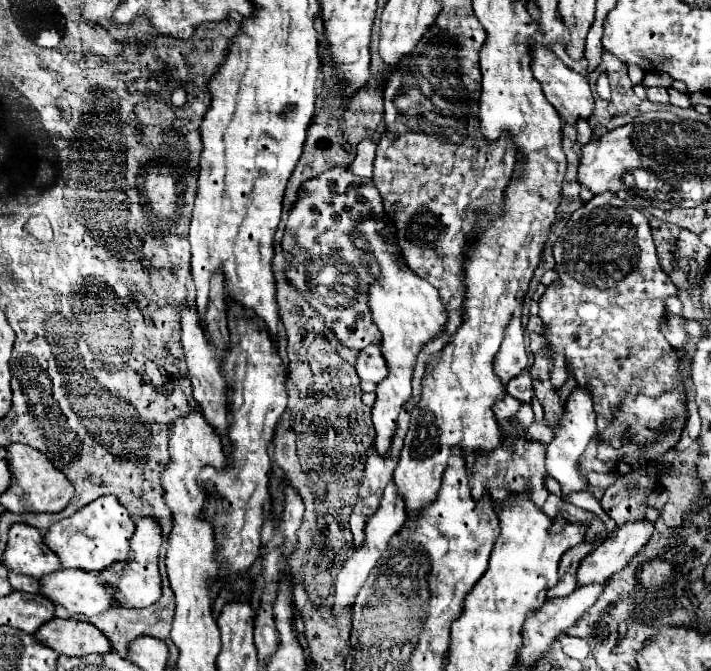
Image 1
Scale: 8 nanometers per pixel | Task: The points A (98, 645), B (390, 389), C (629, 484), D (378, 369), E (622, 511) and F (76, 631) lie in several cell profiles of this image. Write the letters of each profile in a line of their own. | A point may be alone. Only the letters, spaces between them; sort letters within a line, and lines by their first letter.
A F
B
C E
D

